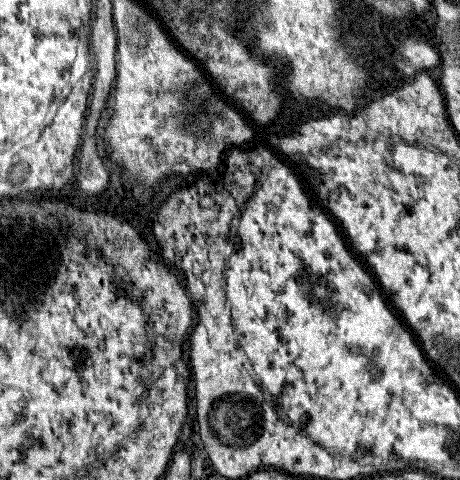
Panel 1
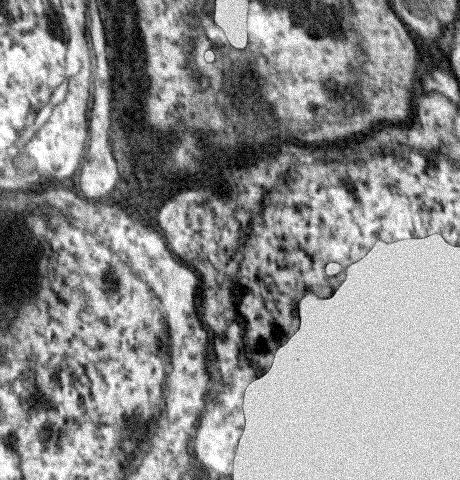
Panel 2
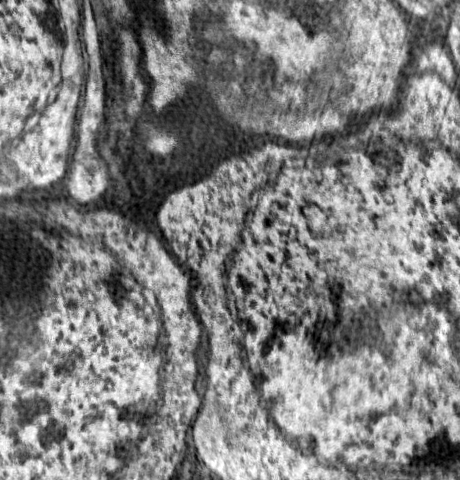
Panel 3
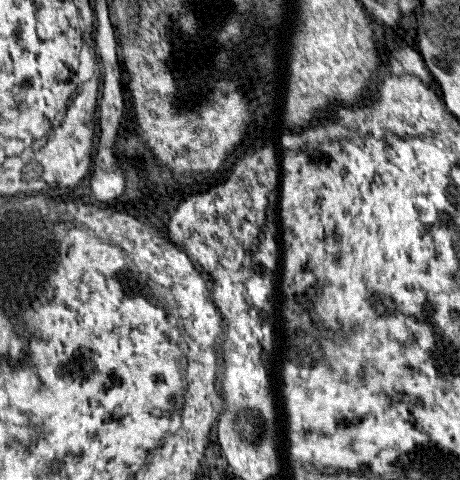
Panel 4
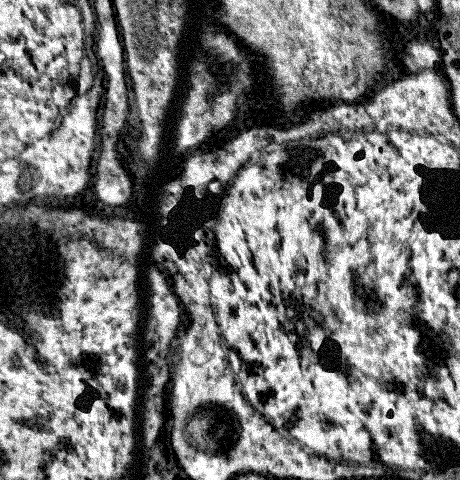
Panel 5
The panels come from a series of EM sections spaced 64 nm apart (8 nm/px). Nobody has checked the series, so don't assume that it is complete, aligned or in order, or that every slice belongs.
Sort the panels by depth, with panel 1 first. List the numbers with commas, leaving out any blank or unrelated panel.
1, 5, 4, 3, 2

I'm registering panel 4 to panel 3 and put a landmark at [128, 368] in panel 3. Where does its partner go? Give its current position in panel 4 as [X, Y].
[149, 365]

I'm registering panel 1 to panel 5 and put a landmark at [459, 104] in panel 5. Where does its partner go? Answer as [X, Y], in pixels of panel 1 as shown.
[459, 116]

